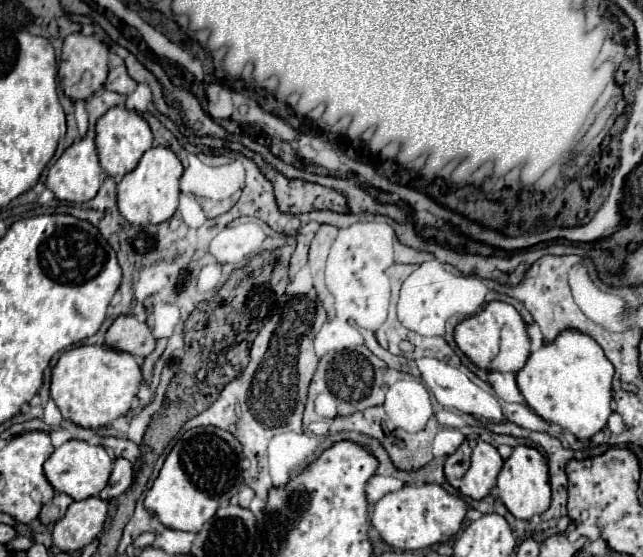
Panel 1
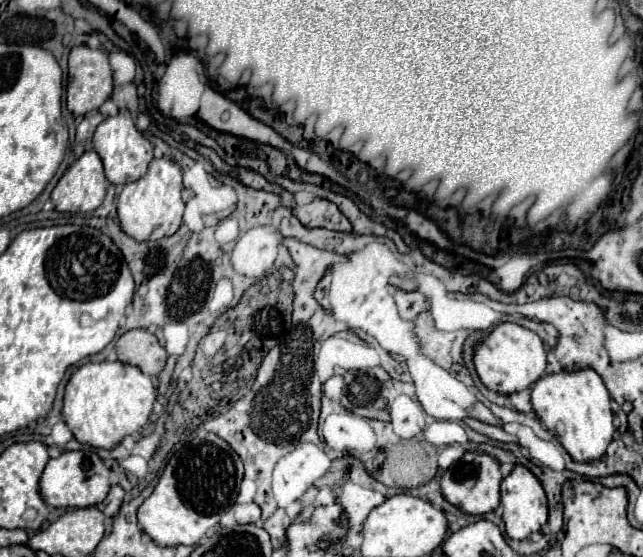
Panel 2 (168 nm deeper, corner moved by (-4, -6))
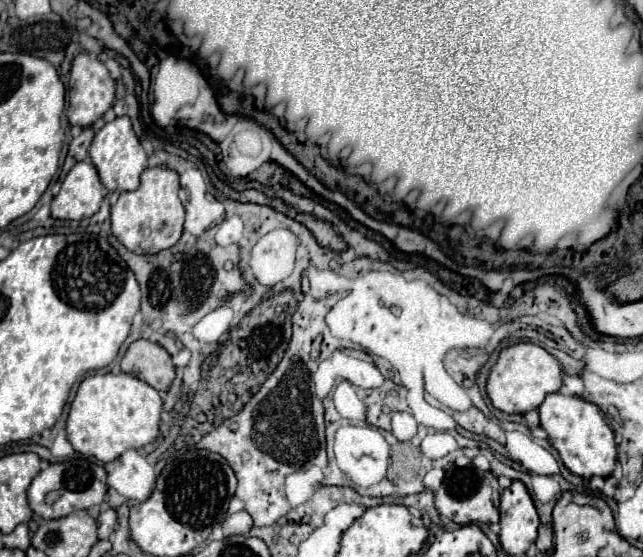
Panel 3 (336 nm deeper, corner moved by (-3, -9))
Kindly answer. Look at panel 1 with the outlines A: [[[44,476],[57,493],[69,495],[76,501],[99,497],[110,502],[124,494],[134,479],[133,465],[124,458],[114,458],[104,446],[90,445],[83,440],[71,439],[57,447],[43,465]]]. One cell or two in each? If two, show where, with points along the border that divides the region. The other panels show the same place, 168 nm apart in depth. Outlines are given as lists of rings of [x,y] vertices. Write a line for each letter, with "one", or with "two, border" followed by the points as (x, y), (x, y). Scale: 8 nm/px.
A: two, border (115, 458), (107, 482), (97, 496)

